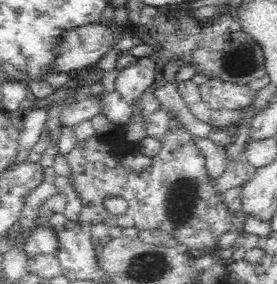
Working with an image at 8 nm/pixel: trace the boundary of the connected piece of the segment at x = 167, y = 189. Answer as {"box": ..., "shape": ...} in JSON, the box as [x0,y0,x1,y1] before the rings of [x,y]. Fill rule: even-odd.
{"box":[65,122,240,258],"shape":[[[179,122],[179,127],[172,130],[158,139],[158,153],[153,159],[153,163],[140,172],[126,169],[120,164],[120,155],[116,157],[116,145],[110,141],[100,141],[99,135],[94,135],[84,141],[77,141],[72,150],[65,155],[71,167],[70,183],[80,199],[82,209],[79,214],[81,223],[104,223],[108,227],[136,227],[140,230],[158,230],[166,235],[168,239],[176,239],[179,248],[186,251],[194,258],[204,257],[210,247],[216,248],[218,237],[228,231],[235,231],[234,223],[240,220],[240,214],[230,213],[222,202],[222,197],[217,195],[215,183],[217,179],[212,179],[206,173],[206,159],[204,155],[194,145],[195,137],[189,134]],[[108,197],[124,197],[128,206],[124,214],[112,215],[104,208],[104,199]]]}

